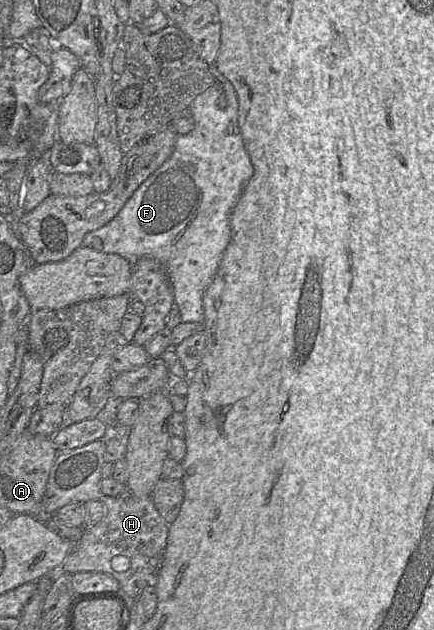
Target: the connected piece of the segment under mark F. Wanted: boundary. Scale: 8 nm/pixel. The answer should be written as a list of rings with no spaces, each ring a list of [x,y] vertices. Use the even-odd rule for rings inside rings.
[[[216,62],[208,64],[210,72],[215,78],[215,84],[199,94],[191,103],[189,109],[193,114],[195,120],[194,129],[186,135],[178,135],[173,153],[171,156],[148,178],[141,183],[141,185],[135,190],[131,197],[127,200],[123,208],[119,213],[103,227],[94,230],[93,237],[98,237],[103,243],[102,251],[110,254],[118,254],[125,258],[130,264],[134,264],[142,257],[151,257],[159,260],[166,268],[168,278],[173,290],[174,304],[179,308],[181,315],[181,322],[193,322],[203,323],[204,311],[202,306],[203,294],[214,279],[220,260],[230,242],[231,239],[231,212],[240,199],[242,192],[254,174],[254,168],[252,164],[252,158],[247,149],[246,143],[241,133],[239,125],[239,101],[237,93],[232,83],[225,78],[218,70]],[[220,94],[225,94],[227,105],[225,108],[219,108],[218,98]]]

